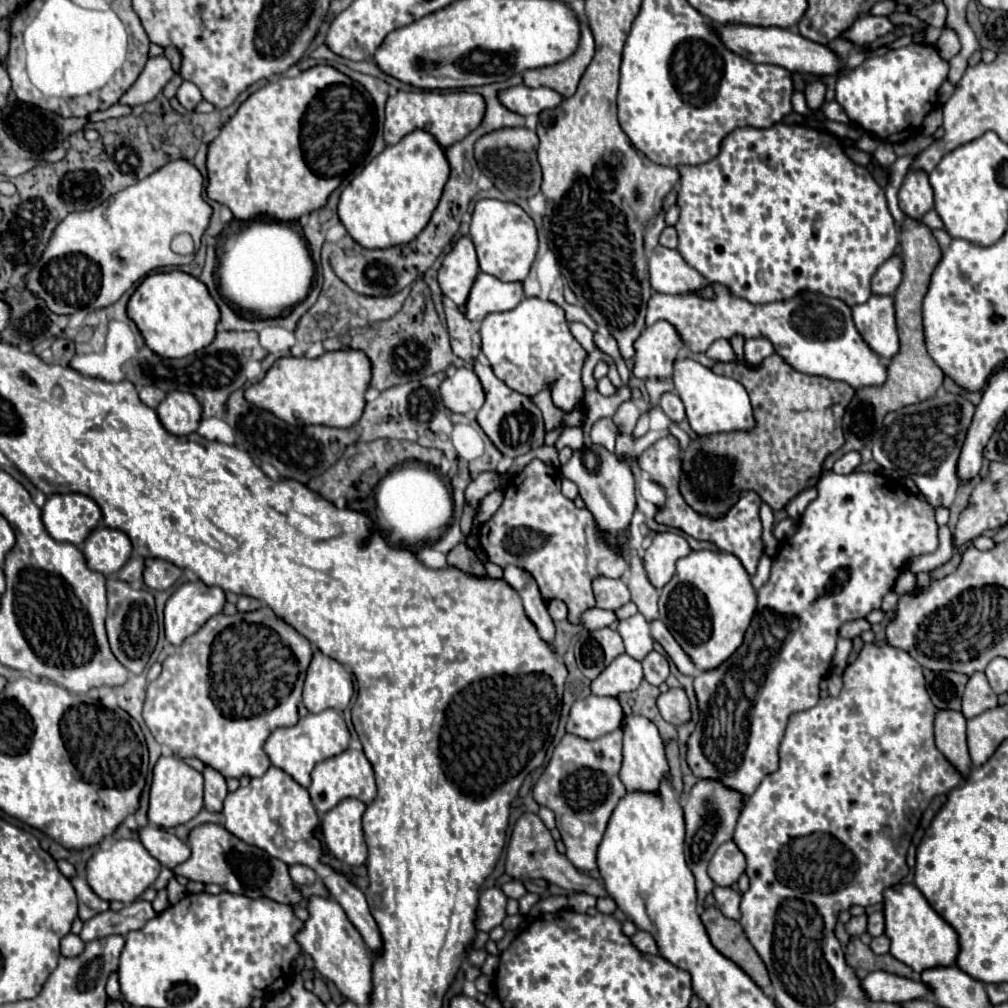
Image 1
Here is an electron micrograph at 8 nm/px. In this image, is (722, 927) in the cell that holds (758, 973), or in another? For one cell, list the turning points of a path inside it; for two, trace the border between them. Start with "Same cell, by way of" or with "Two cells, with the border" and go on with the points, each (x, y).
Same cell, by way of (735, 949)

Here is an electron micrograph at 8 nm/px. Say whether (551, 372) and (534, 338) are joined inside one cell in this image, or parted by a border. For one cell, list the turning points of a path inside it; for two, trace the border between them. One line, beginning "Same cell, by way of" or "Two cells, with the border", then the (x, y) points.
Same cell, by way of (544, 361), (543, 340)

